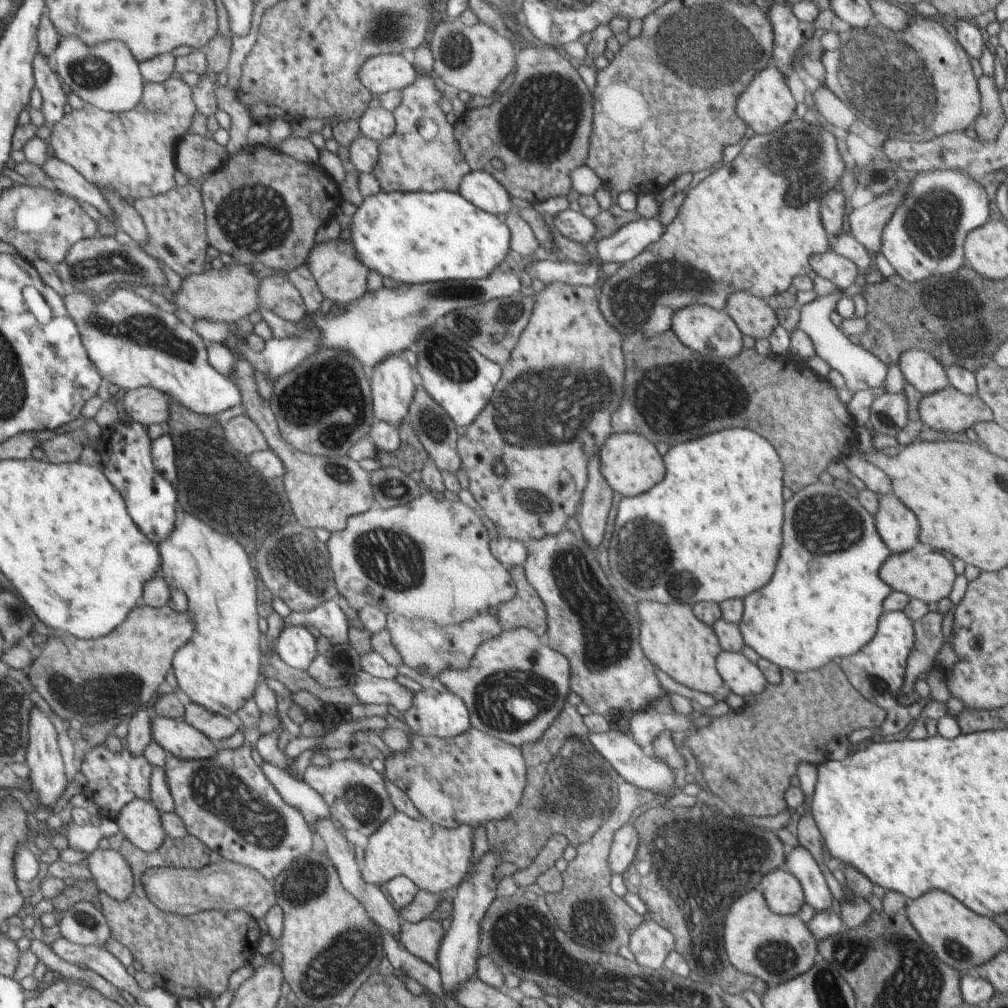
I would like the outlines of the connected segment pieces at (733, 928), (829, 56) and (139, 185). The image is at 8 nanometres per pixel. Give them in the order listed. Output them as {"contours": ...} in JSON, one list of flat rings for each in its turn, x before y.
{"contours":[[[759,888,742,894,728,910,724,923,724,948,730,964,750,978,760,978,769,987,808,972,819,954,818,941,807,923,797,915,780,916,768,908]],[[914,14,906,24,906,28,901,31,891,31,890,28,876,25,875,22,871,23,868,27,853,27,854,34,841,33,842,44,838,48,838,52,823,52,821,60,825,65,825,82,824,86,834,93,834,96,839,96,847,102,858,114,858,118,873,129,884,132,888,136,894,136,895,139,906,140,906,142,927,141,942,136,946,133,955,131,965,131,970,124,976,122,976,118,980,116,981,111,981,96,979,91,978,82,972,65,970,65,969,54,962,48,962,45,948,33,946,26,943,23,936,21,936,18,928,17,920,14]],[[172,77,159,83,147,82,142,102,132,110,121,113,106,112,86,103,82,109,74,109,51,126,51,155,70,164,100,190,110,188,124,200,165,195,171,188,178,186,178,172,182,172,177,163,178,144,182,136,190,132,194,116,198,114,194,87,194,84,187,84,186,80]]]}

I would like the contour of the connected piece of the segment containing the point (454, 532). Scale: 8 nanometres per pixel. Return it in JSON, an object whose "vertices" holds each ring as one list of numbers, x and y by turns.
{"vertices":[[423,490,410,504,392,508,375,505,362,514,350,516,346,528,333,532,326,544,336,588,357,611,370,604,385,614,409,619,422,616,438,624,460,624,516,596,515,581,509,569,490,552,490,540,486,523,472,508,458,500,441,502]]}

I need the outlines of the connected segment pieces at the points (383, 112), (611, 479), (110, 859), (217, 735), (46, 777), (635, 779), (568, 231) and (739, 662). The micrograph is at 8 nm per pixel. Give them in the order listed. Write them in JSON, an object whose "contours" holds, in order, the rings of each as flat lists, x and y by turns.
{"contours":[[[372,104,359,118,359,127,360,134,379,144,394,134,395,118,393,113,380,104]],[[636,432,612,433,600,449,600,472,613,492,624,497,633,497,648,492,658,484,665,475,663,456,658,453,656,446,645,436]],[[98,848,88,855,86,865,93,873,98,889,114,900,124,902,133,894,134,880,130,864,120,851]],[[194,702,184,707,185,721,216,743,230,738,239,729,234,718,210,712]],[[34,706,32,710,32,718,30,719,30,744,29,759,26,760,30,768,30,781,32,789,36,790,39,802,42,802,46,808,54,808,56,802,60,800,60,796,66,790,66,770,64,770,64,760,58,748,58,740,56,740,56,730,52,726,52,722,48,720,46,714,42,714,42,710,38,706]],[[609,730,605,733,589,733,590,744,596,748,596,752,610,764,612,768,623,780,643,790,650,790,655,793,666,792,670,790,676,782,674,769,662,762,656,756,644,754,643,748,640,748,632,737,619,731]],[[571,209,564,210,558,213,557,216,554,216,553,228,564,238,583,245,588,244,596,232,591,219,584,216,581,212]],[[722,650,717,656,716,668,724,684,738,696,753,699,766,688,766,677,742,652]]]}

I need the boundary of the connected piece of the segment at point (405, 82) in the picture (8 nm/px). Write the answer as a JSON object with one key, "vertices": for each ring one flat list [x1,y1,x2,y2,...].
{"vertices":[[380,54,362,64,358,71,360,82,374,95,408,88,416,80,411,58,399,54]]}

